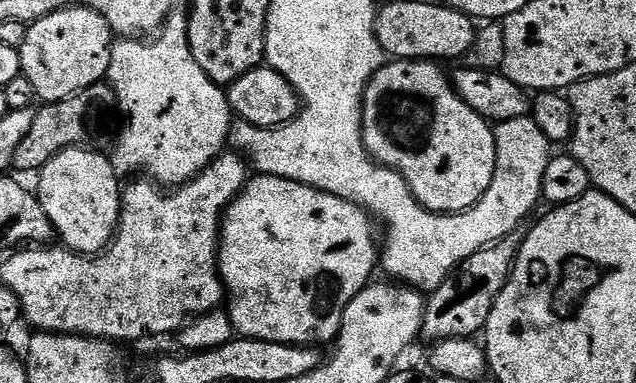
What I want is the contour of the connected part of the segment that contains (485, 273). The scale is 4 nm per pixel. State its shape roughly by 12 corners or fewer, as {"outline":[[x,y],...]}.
{"outline":[[517,235],[427,295],[423,337],[476,338],[512,275]]}

